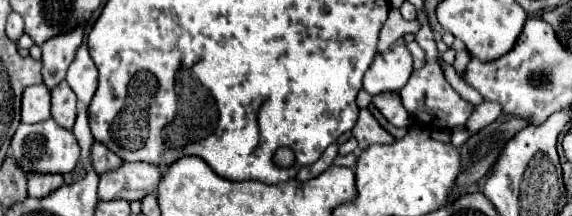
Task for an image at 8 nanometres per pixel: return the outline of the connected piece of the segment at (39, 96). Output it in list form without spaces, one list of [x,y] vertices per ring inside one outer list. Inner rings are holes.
[[[28,86],[22,94],[22,122],[24,124],[36,124],[50,118],[50,88],[40,86]]]

